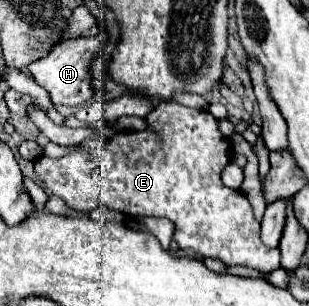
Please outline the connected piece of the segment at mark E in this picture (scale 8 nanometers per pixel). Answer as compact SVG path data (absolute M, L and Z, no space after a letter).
M159 103L145 117L147 129L113 133L109 137L97 133L91 139L75 145L69 155L59 159L41 157L35 161L37 175L75 211L91 211L105 205L125 215L167 217L175 225L173 239L181 249L199 251L203 257L213 257L225 265L247 265L265 273L279 269L279 251L263 245L259 223L253 217L253 207L243 191L229 189L221 183L221 171L231 161L231 143L219 131L219 121L209 111L191 109L179 103Z

